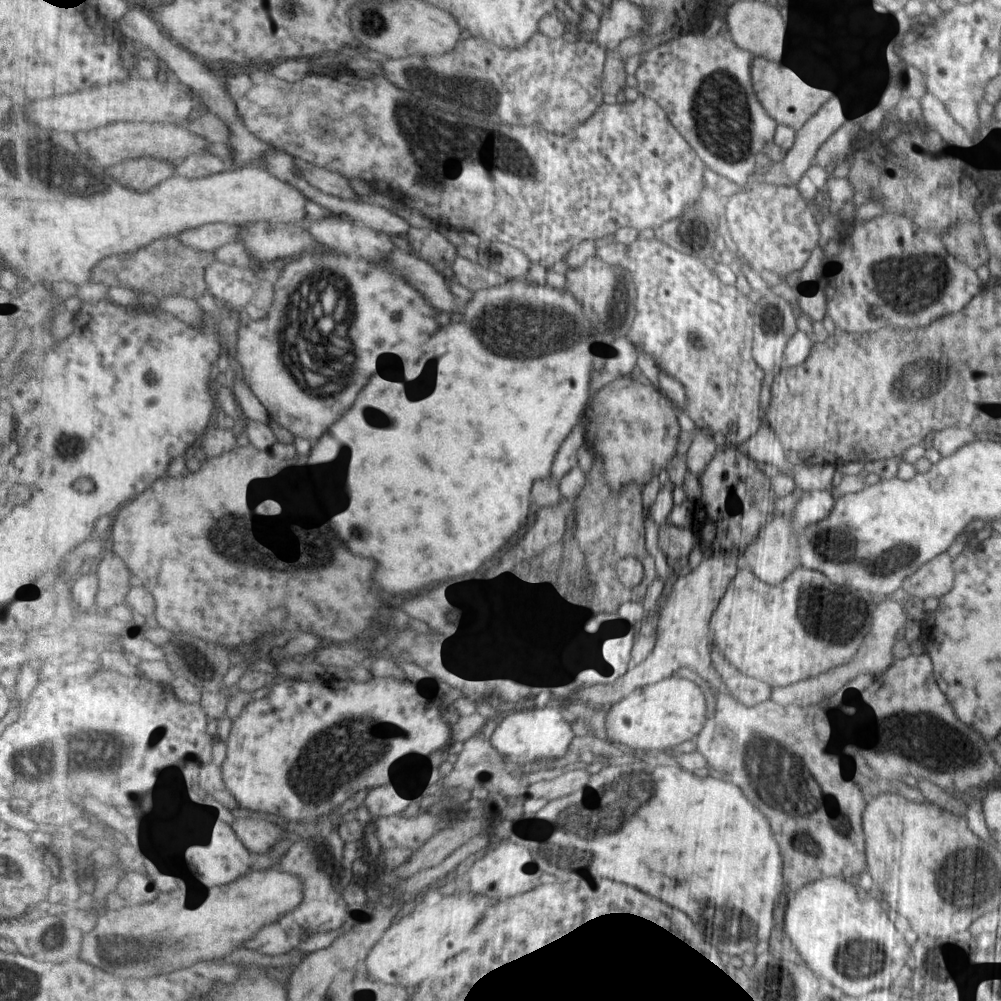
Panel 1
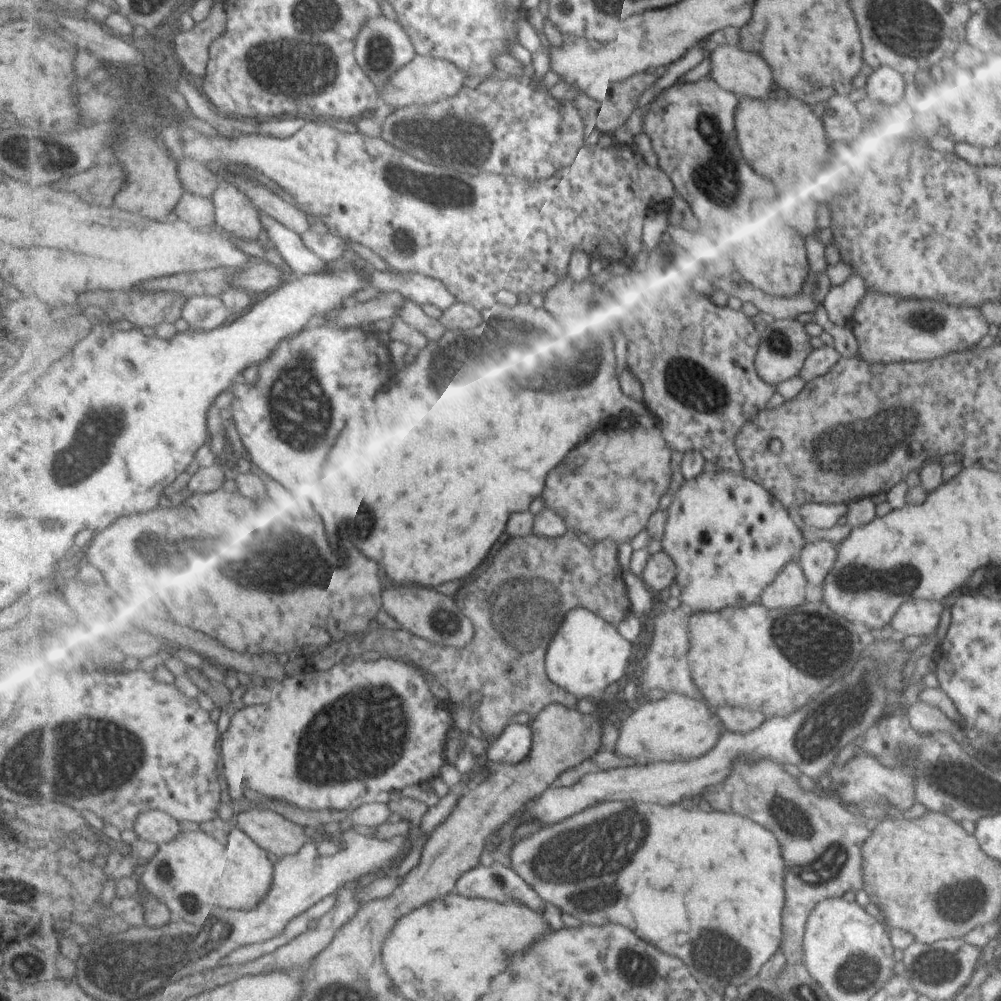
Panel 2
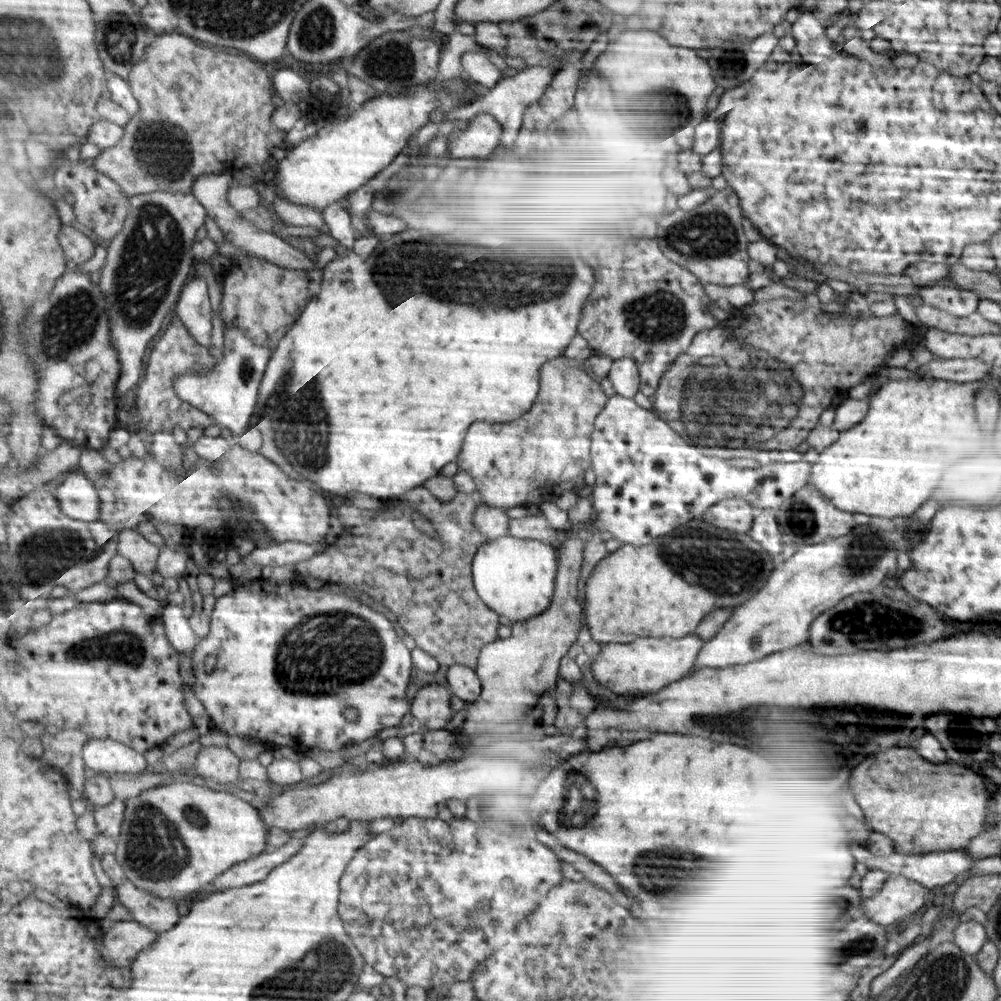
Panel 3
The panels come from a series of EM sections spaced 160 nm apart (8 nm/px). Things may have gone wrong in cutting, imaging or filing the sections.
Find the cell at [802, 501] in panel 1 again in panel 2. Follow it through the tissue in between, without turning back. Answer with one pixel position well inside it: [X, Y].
[815, 560]

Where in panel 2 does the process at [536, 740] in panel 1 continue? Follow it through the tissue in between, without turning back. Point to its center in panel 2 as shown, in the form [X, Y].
[515, 743]

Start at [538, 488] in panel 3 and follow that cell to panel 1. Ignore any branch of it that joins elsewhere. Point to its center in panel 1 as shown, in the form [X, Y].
[634, 431]

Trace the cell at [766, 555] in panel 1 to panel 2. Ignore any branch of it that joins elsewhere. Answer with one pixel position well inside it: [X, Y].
[787, 590]

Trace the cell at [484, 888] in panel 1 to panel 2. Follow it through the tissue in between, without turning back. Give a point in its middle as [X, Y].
[501, 883]

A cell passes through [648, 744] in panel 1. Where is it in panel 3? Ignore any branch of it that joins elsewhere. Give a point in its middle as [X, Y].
[646, 667]

